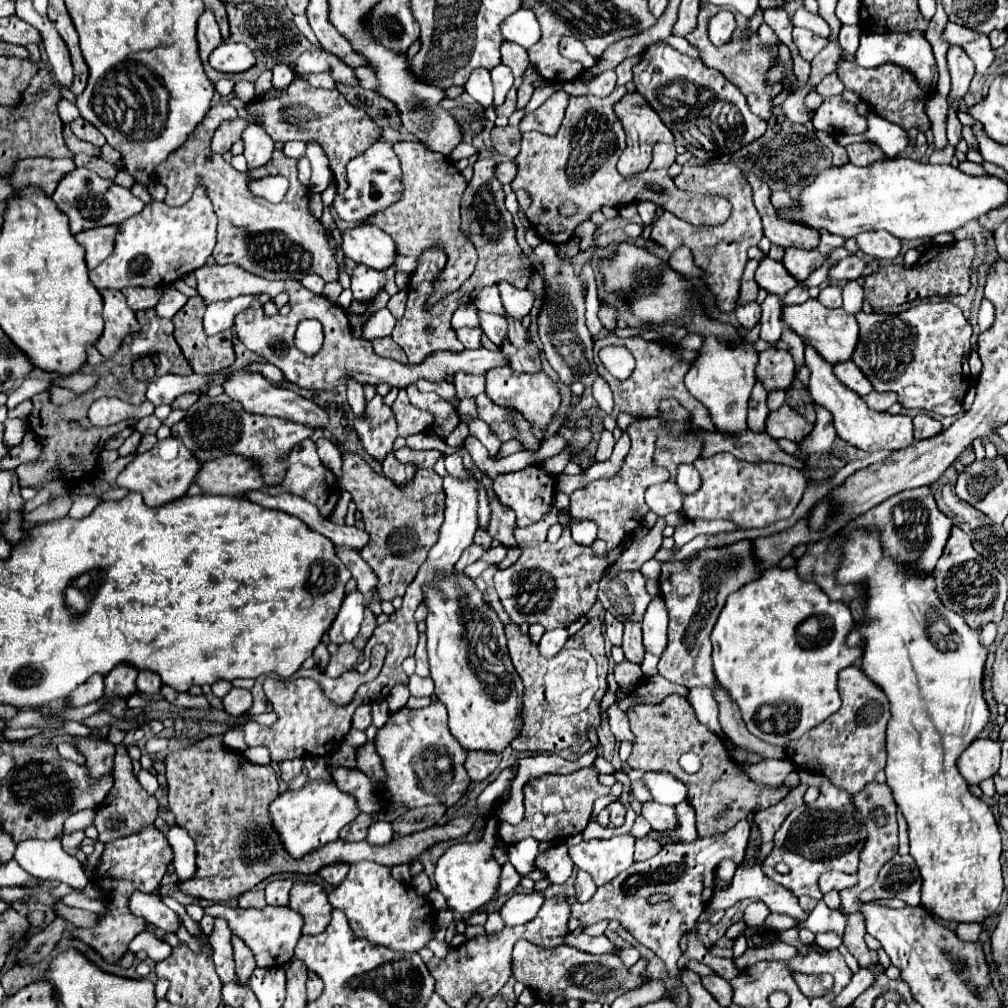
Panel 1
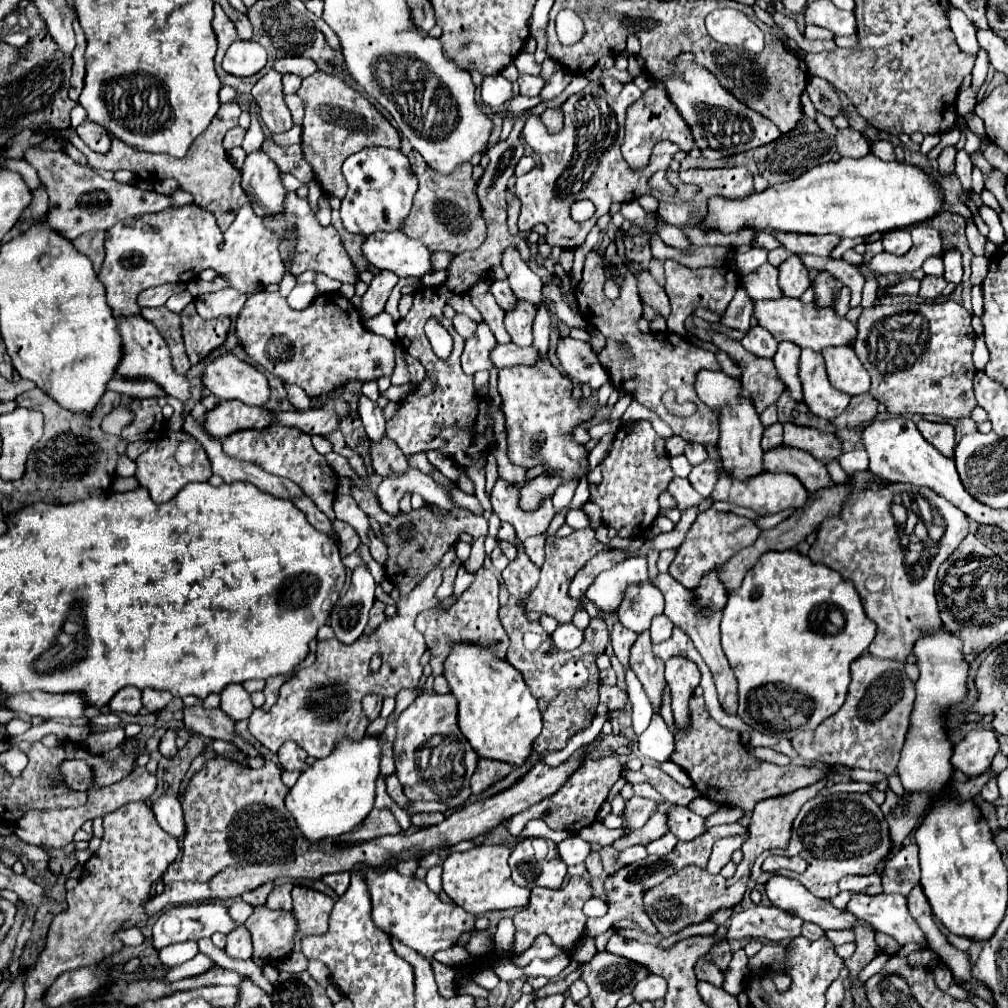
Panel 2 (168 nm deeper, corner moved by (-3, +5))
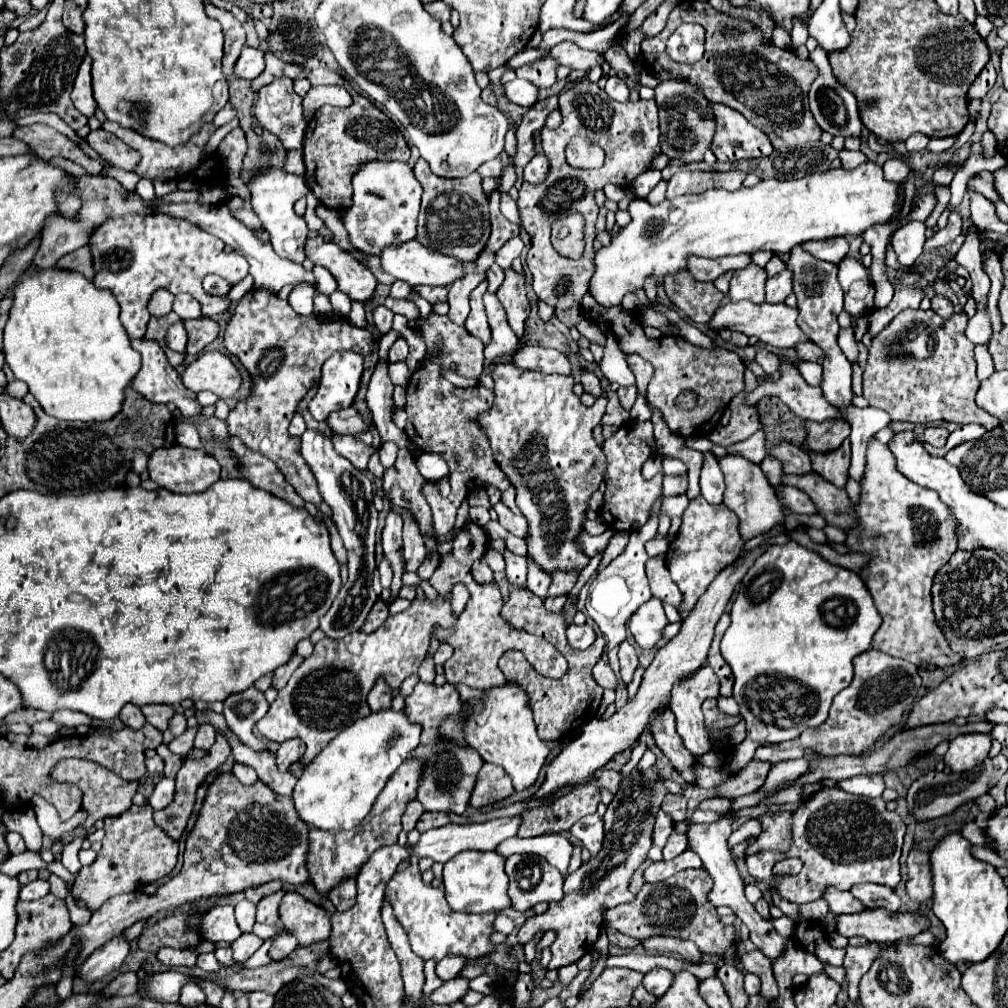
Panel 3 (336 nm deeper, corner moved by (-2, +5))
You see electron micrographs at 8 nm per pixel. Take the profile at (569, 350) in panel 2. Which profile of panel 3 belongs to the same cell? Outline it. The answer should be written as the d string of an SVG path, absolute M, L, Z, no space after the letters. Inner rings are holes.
M583 371L581 383L583 383L583 387L585 387L585 393L591 393L595 399L599 399L599 397L603 395L603 391L601 391L601 383L599 383L599 379L597 379L595 373L591 373L591 371Z

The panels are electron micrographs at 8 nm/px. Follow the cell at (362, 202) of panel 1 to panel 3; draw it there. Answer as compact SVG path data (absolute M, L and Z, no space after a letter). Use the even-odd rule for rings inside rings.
M375 161L365 163L359 167L359 171L353 177L353 205L345 211L345 229L349 231L351 243L367 253L367 255L379 255L383 247L399 245L405 241L415 239L417 235L417 215L419 215L419 203L421 203L421 185L413 175L413 169L407 163L401 161Z

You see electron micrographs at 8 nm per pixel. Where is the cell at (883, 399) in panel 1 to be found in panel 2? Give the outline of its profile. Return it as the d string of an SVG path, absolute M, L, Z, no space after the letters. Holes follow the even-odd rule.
M862 393L862 395L856 395L852 397L850 405L844 409L844 413L840 417L836 417L832 423L838 427L838 429L854 429L870 419L874 419L878 415L878 405L880 401L878 399L872 399L870 393Z

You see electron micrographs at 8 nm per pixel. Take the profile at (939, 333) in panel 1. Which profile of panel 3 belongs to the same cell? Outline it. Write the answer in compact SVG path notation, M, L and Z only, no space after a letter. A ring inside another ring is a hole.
M907 309L899 313L875 339L871 339L871 351L867 359L867 367L863 373L863 397L871 407L879 407L891 415L893 421L909 421L909 423L933 423L947 421L957 425L977 423L987 431L999 427L999 419L977 407L975 391L979 389L979 381L975 377L975 357L973 343L965 337L967 315L955 313L951 319L939 317L935 311Z

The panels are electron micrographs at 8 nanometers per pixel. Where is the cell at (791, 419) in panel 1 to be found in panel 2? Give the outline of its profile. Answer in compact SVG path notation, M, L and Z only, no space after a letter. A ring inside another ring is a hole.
M784 423L784 445L798 447L802 451L808 451L812 457L820 459L822 463L828 463L834 457L840 457L840 441L834 433L820 431L816 427L802 427L794 423Z

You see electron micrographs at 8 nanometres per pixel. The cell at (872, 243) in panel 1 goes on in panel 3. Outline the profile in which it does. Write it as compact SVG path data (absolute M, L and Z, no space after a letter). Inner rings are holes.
M911 221L895 231L891 237L893 249L897 253L897 259L901 265L911 267L923 253L925 243L925 223L923 221Z

